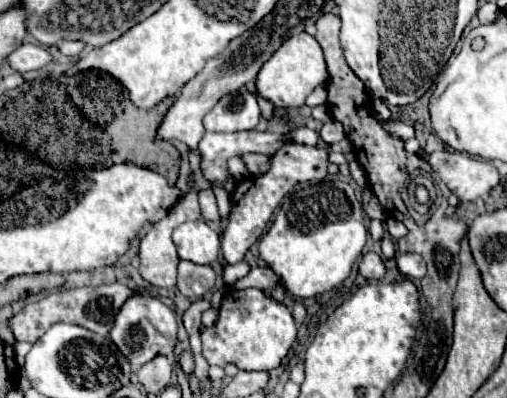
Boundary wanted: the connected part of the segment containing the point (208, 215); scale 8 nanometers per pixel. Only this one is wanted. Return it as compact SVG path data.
M210 188L210 190L202 190L202 192L198 192L198 200L200 200L202 218L208 220L208 222L210 222L210 220L218 222L218 220L220 220L220 214L218 214L218 208L216 208L216 198L214 198L212 188Z

